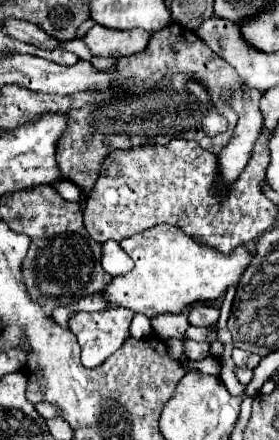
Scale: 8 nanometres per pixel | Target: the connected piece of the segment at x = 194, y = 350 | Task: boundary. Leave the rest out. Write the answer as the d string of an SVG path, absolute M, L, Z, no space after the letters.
M184 339L184 349L186 349L186 355L190 361L200 361L204 357L208 357L208 351L210 351L210 343L194 343L194 341L188 341Z

